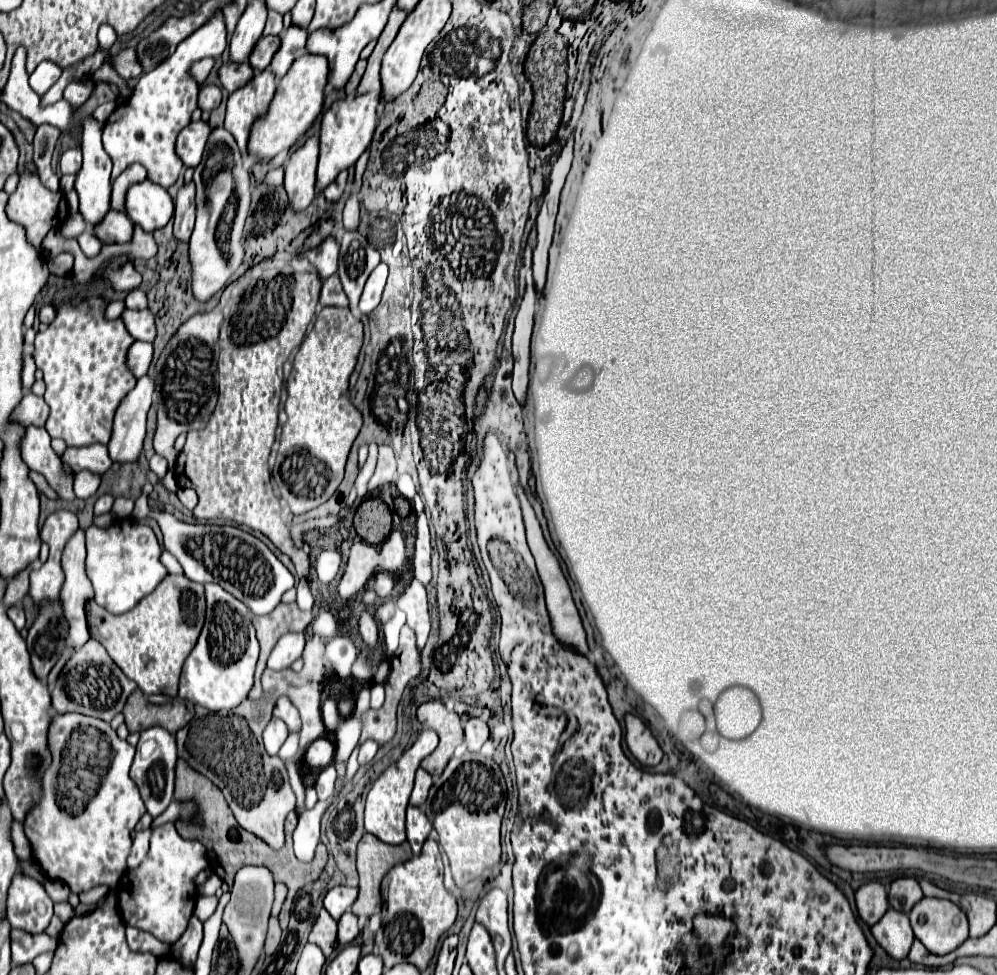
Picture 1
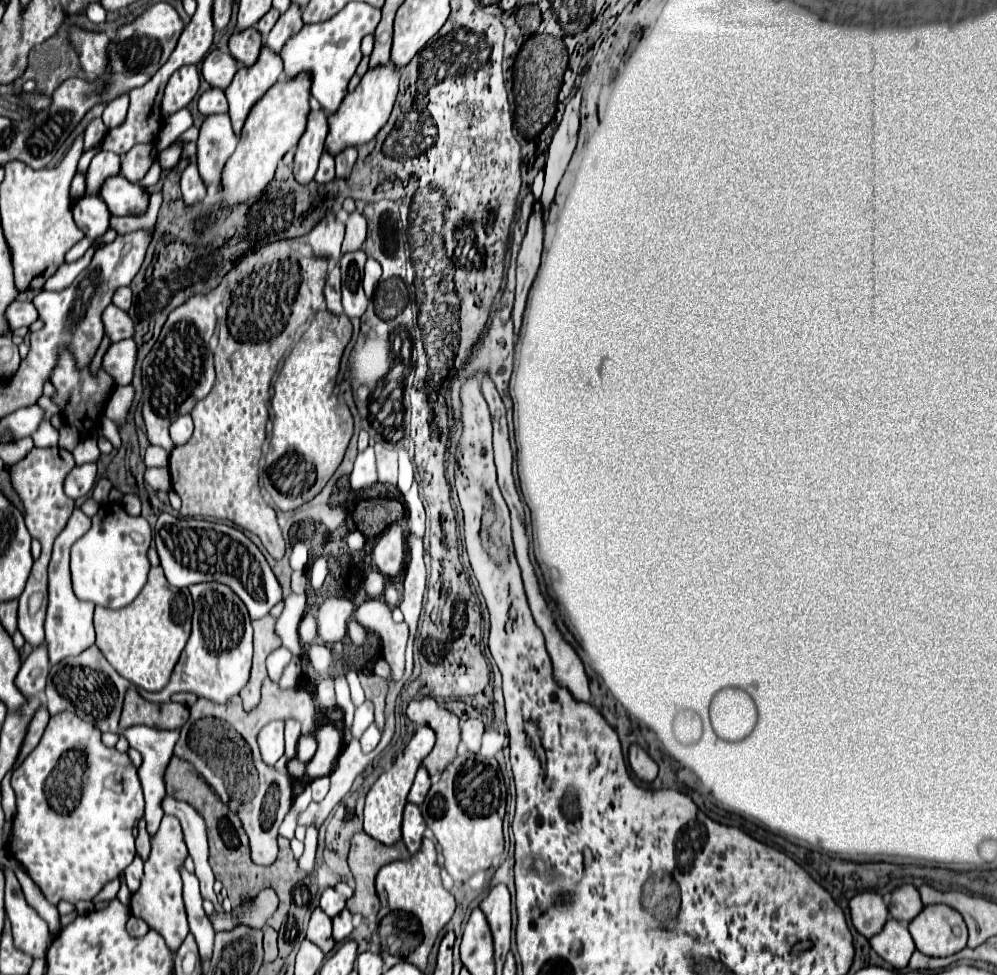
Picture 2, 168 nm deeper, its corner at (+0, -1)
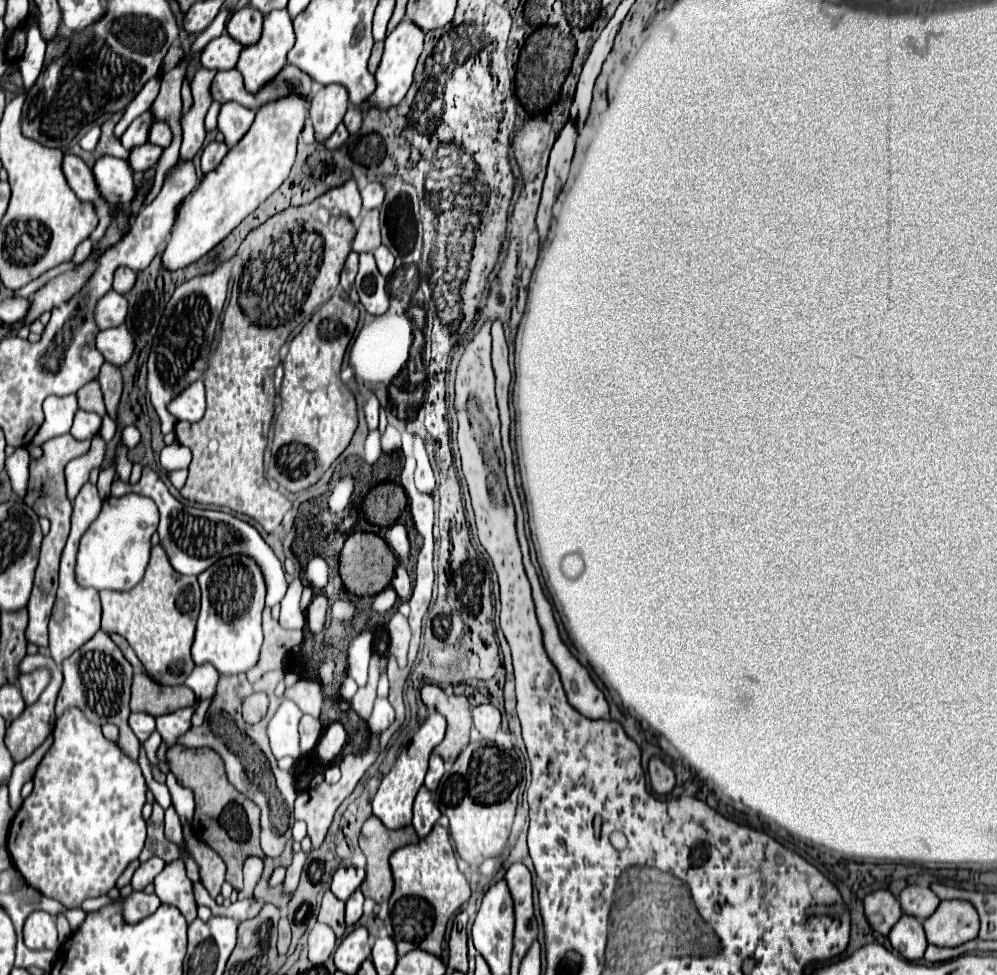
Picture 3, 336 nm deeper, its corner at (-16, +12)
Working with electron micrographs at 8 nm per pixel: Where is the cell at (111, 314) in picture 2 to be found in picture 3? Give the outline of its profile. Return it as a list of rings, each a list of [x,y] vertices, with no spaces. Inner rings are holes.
[[[108,291],[96,305],[96,323],[100,329],[122,325],[128,315],[128,299],[116,291]]]

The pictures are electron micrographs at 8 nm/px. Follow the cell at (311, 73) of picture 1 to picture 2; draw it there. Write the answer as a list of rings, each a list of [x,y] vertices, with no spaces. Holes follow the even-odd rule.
[[[300,74],[298,78],[278,82],[274,84],[250,110],[246,124],[240,132],[240,142],[234,150],[234,154],[228,158],[224,170],[222,170],[222,200],[218,202],[218,208],[208,212],[206,216],[200,216],[194,220],[194,230],[202,232],[208,222],[216,222],[220,214],[230,212],[232,208],[246,204],[252,198],[258,198],[266,186],[272,182],[276,174],[278,162],[284,158],[284,154],[298,144],[304,126],[306,126],[306,116],[310,112],[308,98],[310,98],[310,80],[308,74]]]

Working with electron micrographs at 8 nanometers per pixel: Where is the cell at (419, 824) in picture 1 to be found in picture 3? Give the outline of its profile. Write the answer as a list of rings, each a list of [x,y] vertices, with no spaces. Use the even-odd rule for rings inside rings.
[[[422,787],[414,801],[414,821],[412,821],[420,839],[424,839],[432,831],[438,817],[440,817],[440,811],[432,801],[432,793],[426,787]]]

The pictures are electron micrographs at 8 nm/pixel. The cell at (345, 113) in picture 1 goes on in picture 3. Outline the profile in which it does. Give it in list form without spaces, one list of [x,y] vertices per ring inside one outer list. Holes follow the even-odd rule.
[[[402,19],[400,25],[386,37],[386,47],[384,47],[384,55],[382,55],[382,61],[376,69],[376,89],[374,93],[366,99],[368,103],[364,103],[366,109],[378,109],[378,111],[386,111],[390,107],[396,107],[408,87],[412,85],[412,75],[414,75],[414,69],[416,69],[416,63],[418,63],[418,57],[422,53],[422,41],[424,41],[424,33],[412,25],[412,21],[408,19]]]

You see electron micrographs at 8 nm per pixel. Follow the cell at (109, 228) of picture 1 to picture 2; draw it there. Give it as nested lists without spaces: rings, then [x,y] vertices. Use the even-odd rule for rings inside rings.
[[[84,194],[82,198],[78,198],[72,204],[72,214],[74,214],[74,222],[80,230],[84,230],[86,238],[96,238],[102,236],[110,224],[110,212],[106,208],[106,204],[94,196],[94,194]]]

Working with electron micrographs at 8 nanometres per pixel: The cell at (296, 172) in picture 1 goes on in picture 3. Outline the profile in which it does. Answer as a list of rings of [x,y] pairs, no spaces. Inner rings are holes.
[[[342,85],[322,87],[310,103],[310,119],[316,133],[316,143],[326,143],[342,123],[348,109],[348,93]]]

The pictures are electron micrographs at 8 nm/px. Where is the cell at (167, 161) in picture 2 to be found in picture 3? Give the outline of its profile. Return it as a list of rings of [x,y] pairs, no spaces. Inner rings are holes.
[[[144,143],[142,147],[136,147],[136,149],[130,151],[128,163],[132,165],[132,169],[136,169],[138,173],[142,173],[142,171],[146,171],[146,169],[156,167],[158,161],[160,161],[160,157],[162,157],[162,153],[164,153],[162,147]]]

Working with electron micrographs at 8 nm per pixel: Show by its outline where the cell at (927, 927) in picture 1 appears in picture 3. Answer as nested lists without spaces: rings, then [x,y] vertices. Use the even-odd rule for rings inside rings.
[[[962,899],[942,901],[924,921],[928,943],[938,947],[956,947],[978,937],[978,913],[972,903]]]

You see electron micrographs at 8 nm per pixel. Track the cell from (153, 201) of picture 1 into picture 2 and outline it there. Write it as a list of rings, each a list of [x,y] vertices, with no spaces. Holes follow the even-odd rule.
[[[122,174],[104,180],[100,186],[100,198],[104,198],[104,204],[112,216],[138,216],[148,206],[148,194],[144,188],[128,182]]]

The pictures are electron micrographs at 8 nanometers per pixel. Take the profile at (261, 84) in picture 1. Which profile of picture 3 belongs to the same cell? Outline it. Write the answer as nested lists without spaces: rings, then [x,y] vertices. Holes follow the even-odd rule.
[[[272,11],[264,17],[264,33],[260,37],[260,41],[256,45],[244,47],[242,55],[240,55],[240,63],[236,65],[236,69],[240,67],[240,73],[244,77],[244,85],[248,89],[248,93],[256,95],[264,85],[268,85],[272,79],[278,77],[278,73],[284,69],[286,65],[286,55],[288,51],[294,47],[294,31],[292,31],[292,21],[288,17],[288,11]]]

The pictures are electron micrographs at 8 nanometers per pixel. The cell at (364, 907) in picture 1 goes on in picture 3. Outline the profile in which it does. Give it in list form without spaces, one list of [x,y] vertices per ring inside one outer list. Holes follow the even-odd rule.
[[[374,815],[362,825],[360,849],[362,849],[362,853],[364,853],[366,859],[368,859],[366,879],[364,879],[362,887],[360,887],[360,891],[364,893],[364,897],[370,897],[370,899],[374,899],[376,903],[380,903],[380,901],[384,901],[384,899],[388,899],[388,897],[392,895],[392,887],[394,887],[394,883],[392,883],[392,875],[390,875],[388,859],[390,859],[390,855],[392,855],[396,849],[400,849],[400,847],[404,847],[404,845],[418,843],[418,841],[420,841],[420,839],[418,839],[418,835],[416,835],[416,831],[414,831],[412,825],[402,827],[402,829],[396,829],[396,831],[390,831],[390,829],[386,829],[386,827],[382,825],[382,821],[376,819]]]

